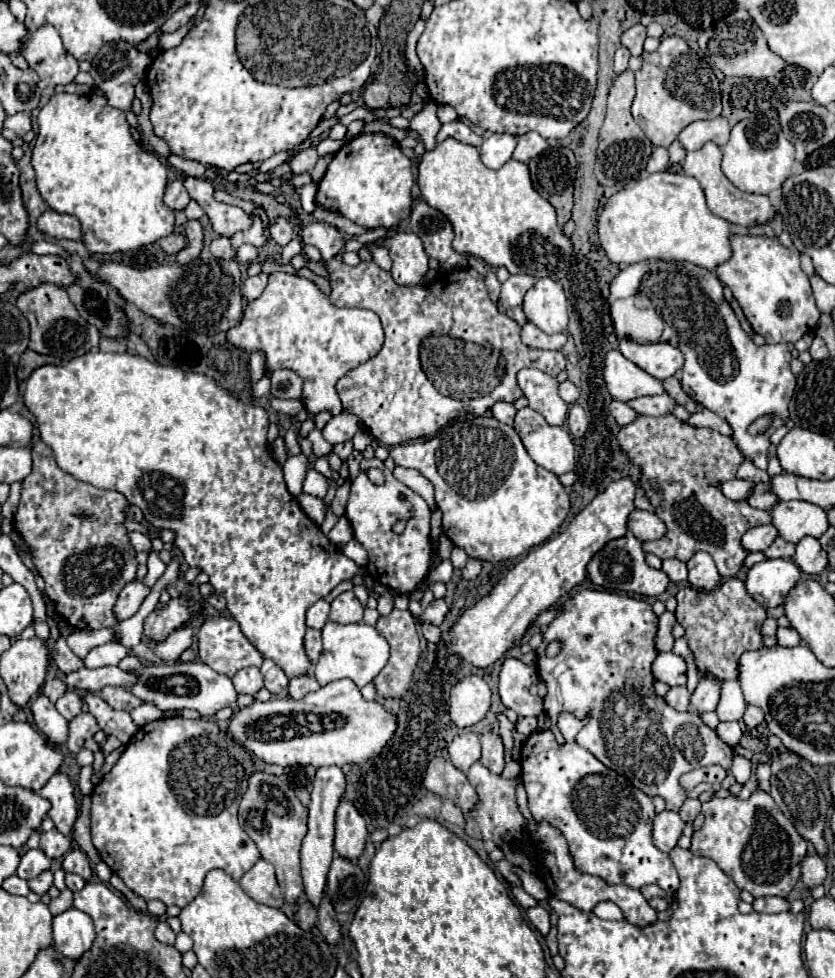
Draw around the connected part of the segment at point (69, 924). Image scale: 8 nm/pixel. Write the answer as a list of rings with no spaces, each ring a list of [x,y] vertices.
[[[74,908],[54,918],[52,930],[54,930],[56,950],[62,956],[72,958],[72,960],[78,960],[82,954],[86,954],[96,940],[92,918]]]

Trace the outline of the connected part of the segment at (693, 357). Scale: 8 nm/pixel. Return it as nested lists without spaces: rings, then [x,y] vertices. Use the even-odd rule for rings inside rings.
[[[644,260],[630,264],[622,268],[610,282],[608,300],[614,304],[620,298],[636,294],[650,298],[656,312],[664,320],[660,340],[676,346],[684,354],[684,392],[704,408],[724,418],[732,426],[732,440],[742,450],[742,454],[750,458],[760,470],[766,470],[770,434],[786,422],[788,402],[795,394],[796,378],[790,372],[794,344],[752,344],[748,334],[740,328],[730,304],[724,300],[718,276],[710,272],[710,278],[704,276],[704,284],[700,284],[698,272],[700,268],[694,264],[676,260]],[[762,416],[772,416],[772,424],[760,436],[752,436],[748,426]]]

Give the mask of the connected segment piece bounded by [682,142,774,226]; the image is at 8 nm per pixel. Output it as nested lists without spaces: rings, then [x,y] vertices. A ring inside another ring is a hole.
[[[708,142],[704,144],[700,150],[694,150],[694,152],[688,152],[686,154],[686,160],[682,164],[682,170],[696,178],[706,194],[706,202],[708,202],[708,208],[728,220],[730,224],[736,224],[736,226],[752,226],[752,224],[764,224],[768,220],[774,218],[774,208],[768,200],[768,196],[762,196],[762,194],[748,194],[748,192],[740,192],[720,170],[720,162],[722,162],[722,152],[716,144]]]

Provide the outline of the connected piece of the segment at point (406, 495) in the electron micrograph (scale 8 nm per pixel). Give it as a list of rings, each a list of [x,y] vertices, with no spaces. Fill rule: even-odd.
[[[362,460],[360,474],[352,482],[350,498],[346,504],[346,518],[350,520],[354,538],[366,548],[368,564],[366,572],[374,582],[396,590],[400,596],[410,596],[418,590],[418,586],[426,580],[430,570],[432,558],[432,544],[430,544],[430,506],[424,502],[420,494],[410,490],[406,484],[394,478],[392,470],[384,466],[382,460]],[[376,466],[384,472],[384,484],[372,484],[366,476],[366,470]],[[398,520],[406,520],[406,528],[402,534],[396,534],[392,526]]]

